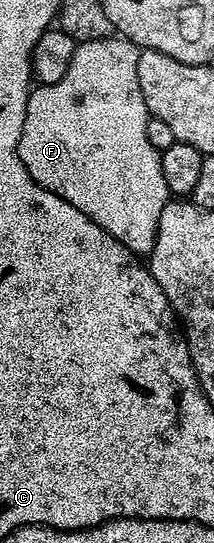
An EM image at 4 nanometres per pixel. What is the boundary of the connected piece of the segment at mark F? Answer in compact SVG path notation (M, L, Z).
M112 35L92 41L79 41L73 51L73 63L69 63L69 71L65 71L65 75L61 75L61 79L57 79L57 83L36 84L32 88L25 107L25 127L21 127L17 156L19 162L25 167L25 171L29 171L29 175L33 175L33 179L41 187L53 191L53 195L65 199L65 203L73 203L73 207L77 207L77 211L85 211L85 215L89 215L89 219L93 219L93 223L97 223L97 227L109 231L109 235L113 235L113 239L120 241L130 253L150 255L153 251L153 243L157 239L161 211L165 211L169 194L165 187L165 174L161 171L160 150L155 149L153 143L149 143L149 138L145 136L149 114L145 107L145 99L141 95L141 83L137 83L137 59L140 52L139 46L134 45L132 41L128 41L122 35Z

